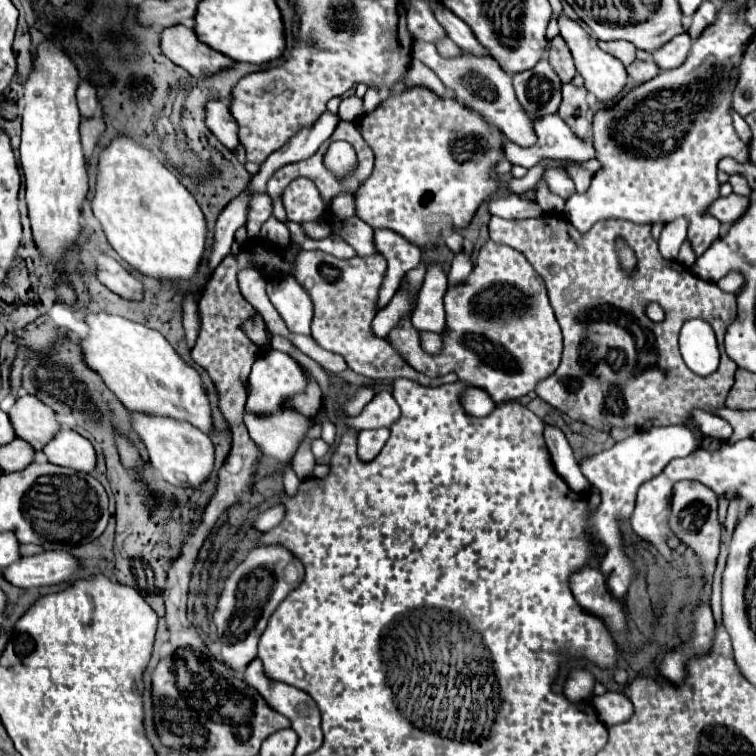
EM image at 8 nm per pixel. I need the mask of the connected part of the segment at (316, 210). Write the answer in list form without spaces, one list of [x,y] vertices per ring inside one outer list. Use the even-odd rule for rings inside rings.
[[[296,178],[286,186],[282,192],[282,204],[288,220],[298,224],[320,220],[322,214],[330,210],[330,204],[322,200],[318,188],[308,178]]]

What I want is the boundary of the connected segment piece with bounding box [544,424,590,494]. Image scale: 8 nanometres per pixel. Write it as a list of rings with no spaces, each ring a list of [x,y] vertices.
[[[546,424],[546,430],[544,430],[544,438],[546,438],[546,446],[548,446],[548,452],[552,456],[552,462],[554,462],[554,468],[558,472],[558,476],[578,494],[586,494],[590,490],[590,484],[586,480],[586,476],[580,472],[580,466],[576,464],[574,460],[574,454],[572,454],[572,448],[566,440],[566,436],[554,428],[554,426],[548,426]]]

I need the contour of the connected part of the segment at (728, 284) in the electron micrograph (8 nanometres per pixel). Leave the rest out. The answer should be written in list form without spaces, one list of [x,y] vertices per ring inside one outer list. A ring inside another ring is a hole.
[[[730,272],[730,276],[724,276],[718,286],[726,292],[736,292],[742,286],[742,274],[740,272]]]

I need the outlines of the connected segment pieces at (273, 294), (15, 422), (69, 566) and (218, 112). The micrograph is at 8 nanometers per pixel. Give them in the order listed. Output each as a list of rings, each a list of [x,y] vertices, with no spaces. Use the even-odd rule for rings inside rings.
[[[284,274],[276,280],[270,280],[266,292],[290,332],[310,334],[312,300],[308,292],[294,280],[294,276]]]
[[[30,394],[16,400],[16,404],[8,410],[8,418],[16,438],[26,440],[34,452],[42,452],[44,444],[52,438],[52,432],[60,430],[56,412]]]
[[[42,552],[36,556],[22,556],[18,562],[4,568],[2,576],[12,586],[36,588],[66,582],[76,568],[78,560],[68,552]]]
[[[210,100],[204,106],[206,112],[206,128],[226,146],[232,150],[232,144],[240,144],[236,136],[236,120],[228,112],[228,106],[220,100]]]

